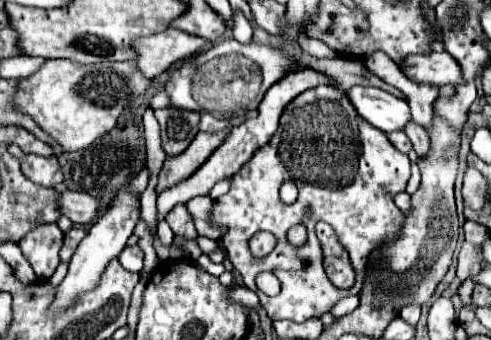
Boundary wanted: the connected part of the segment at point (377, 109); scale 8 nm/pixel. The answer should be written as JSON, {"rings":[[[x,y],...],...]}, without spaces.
{"rings":[[[354,86],[346,90],[346,94],[350,96],[358,114],[382,132],[404,130],[404,126],[412,120],[408,102],[380,88]]]}

